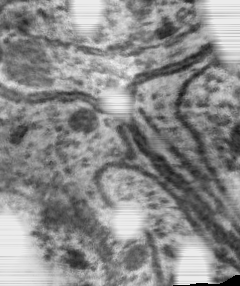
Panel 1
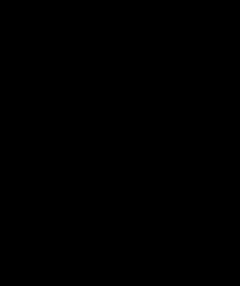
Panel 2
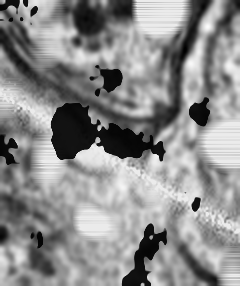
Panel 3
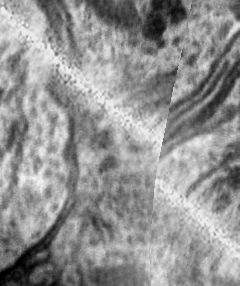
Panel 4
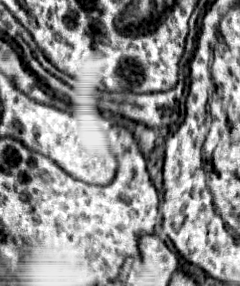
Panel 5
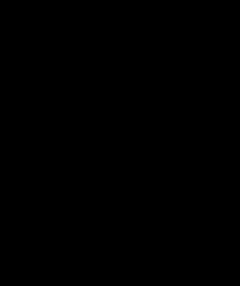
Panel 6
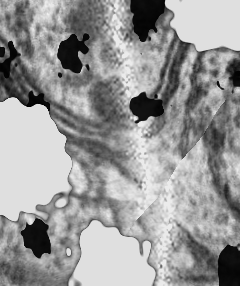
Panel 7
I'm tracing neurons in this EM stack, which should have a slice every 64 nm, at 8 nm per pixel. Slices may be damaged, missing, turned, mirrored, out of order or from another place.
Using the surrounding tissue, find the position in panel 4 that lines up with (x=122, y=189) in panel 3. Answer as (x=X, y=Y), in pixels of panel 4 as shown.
(x=120, y=158)

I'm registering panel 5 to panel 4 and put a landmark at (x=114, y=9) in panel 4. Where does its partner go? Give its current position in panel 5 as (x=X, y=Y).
(x=145, y=13)

